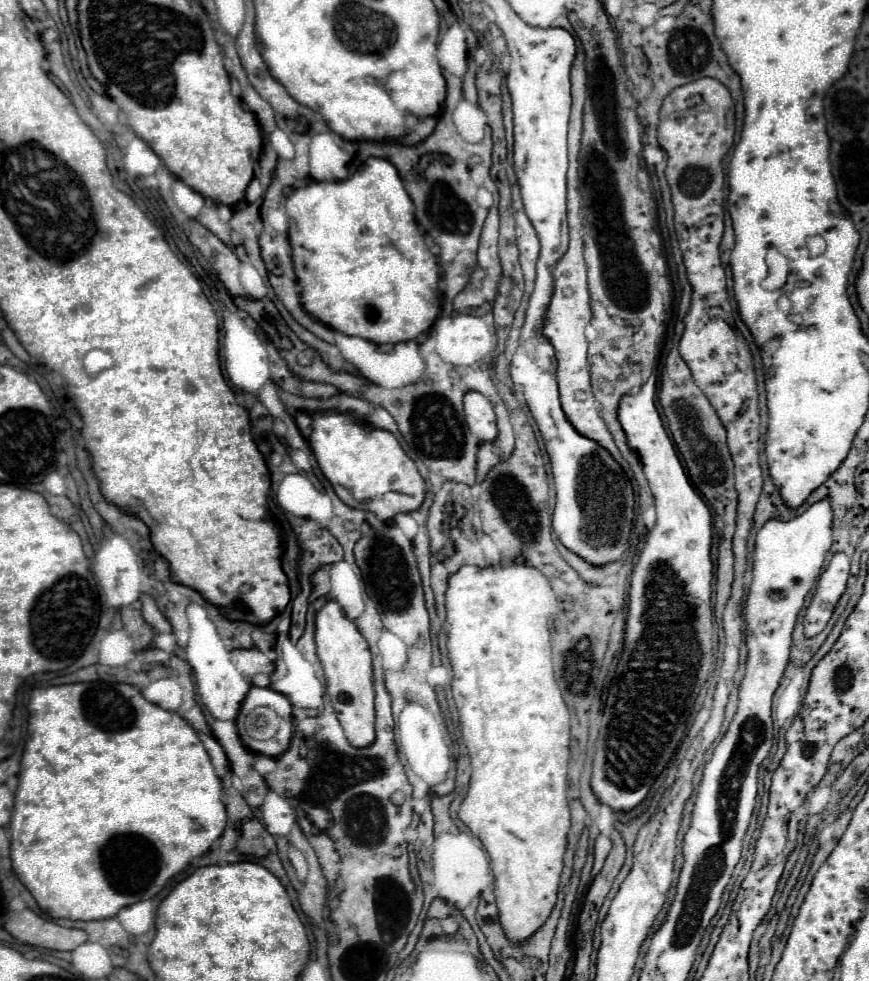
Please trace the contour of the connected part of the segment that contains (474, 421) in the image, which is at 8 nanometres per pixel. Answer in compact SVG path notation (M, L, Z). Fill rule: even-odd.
M467 392L463 398L465 406L465 420L469 430L481 440L481 442L493 442L497 436L497 422L491 402L481 392Z

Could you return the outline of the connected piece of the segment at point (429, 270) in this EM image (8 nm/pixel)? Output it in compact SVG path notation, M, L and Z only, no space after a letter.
M367 158L347 180L311 180L285 198L283 210L289 220L291 258L301 286L303 308L311 316L343 334L361 336L375 344L415 340L433 326L439 314L437 258L425 244L415 220L415 206L389 160Z

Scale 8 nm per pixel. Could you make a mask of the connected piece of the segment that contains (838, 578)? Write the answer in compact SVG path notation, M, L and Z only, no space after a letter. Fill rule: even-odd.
M837 552L831 558L825 572L821 574L815 596L813 596L811 604L807 606L807 612L803 618L805 638L817 636L825 628L825 624L829 622L829 618L833 614L837 600L845 592L847 578L849 578L849 558L847 558L847 554Z

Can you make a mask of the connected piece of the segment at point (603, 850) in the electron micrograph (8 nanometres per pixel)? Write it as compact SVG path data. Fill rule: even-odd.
M598 837L595 841L595 864L593 864L593 876L603 868L603 862L607 858L607 854L611 851L611 841L603 840L602 837Z

